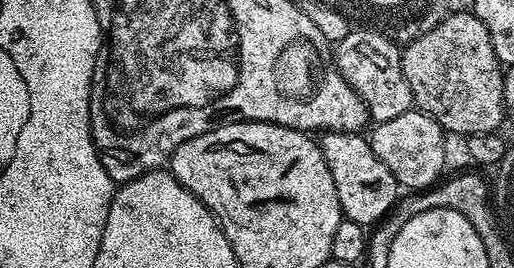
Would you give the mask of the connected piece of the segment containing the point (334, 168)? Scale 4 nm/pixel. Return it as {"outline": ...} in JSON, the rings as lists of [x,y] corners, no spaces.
{"outline":[[[331,130],[320,135],[319,145],[323,152],[323,160],[327,160],[327,168],[331,168],[335,192],[339,192],[342,215],[348,221],[358,222],[366,228],[380,222],[398,201],[399,187],[395,176],[387,172],[383,160],[375,156],[368,137],[361,132],[347,134]]]}

